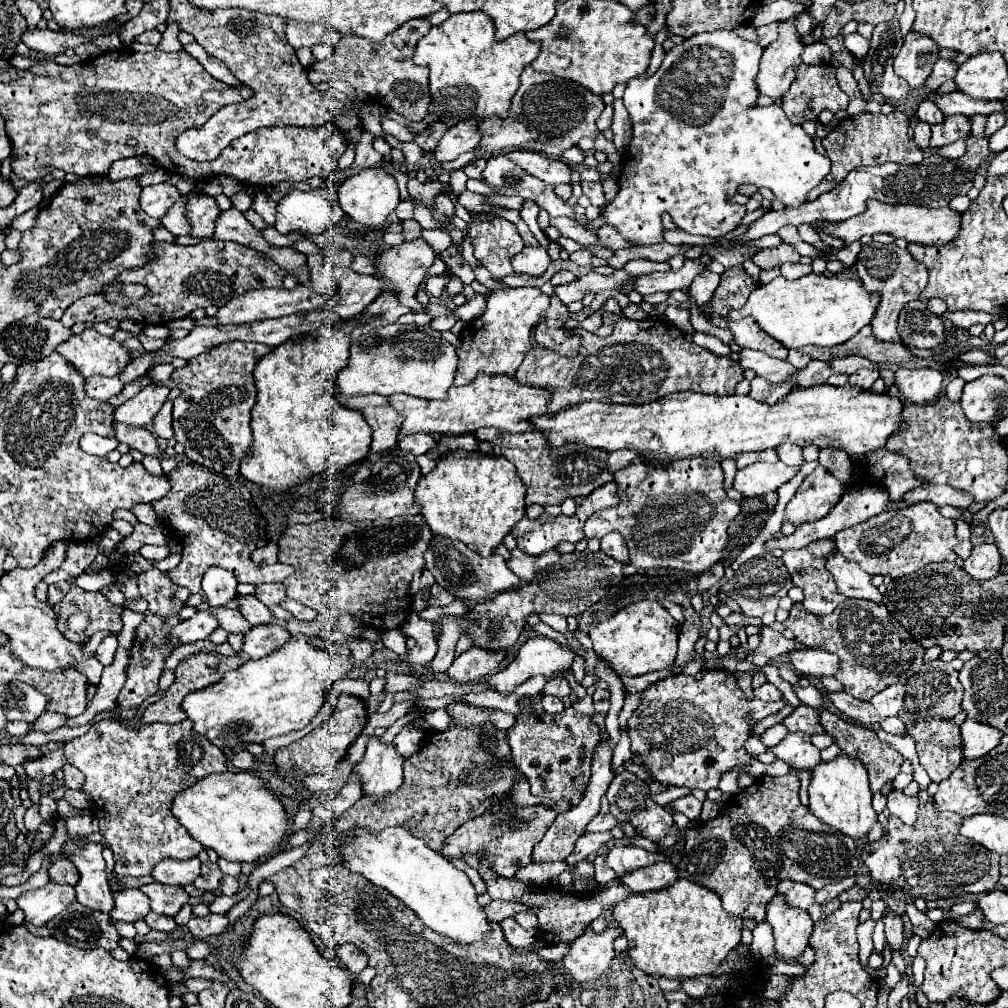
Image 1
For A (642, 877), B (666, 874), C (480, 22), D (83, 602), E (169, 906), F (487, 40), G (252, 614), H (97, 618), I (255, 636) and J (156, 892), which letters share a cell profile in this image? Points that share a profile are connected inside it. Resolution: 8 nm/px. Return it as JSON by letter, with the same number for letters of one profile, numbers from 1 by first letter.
{"A":1,"B":1,"C":2,"D":3,"E":4,"F":2,"G":5,"H":3,"I":6,"J":4}

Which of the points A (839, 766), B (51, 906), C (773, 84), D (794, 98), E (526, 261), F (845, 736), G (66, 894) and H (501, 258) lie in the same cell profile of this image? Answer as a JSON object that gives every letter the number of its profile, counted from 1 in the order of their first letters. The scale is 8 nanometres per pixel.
{"A":1,"B":2,"C":3,"D":4,"E":5,"F":6,"G":2,"H":7}

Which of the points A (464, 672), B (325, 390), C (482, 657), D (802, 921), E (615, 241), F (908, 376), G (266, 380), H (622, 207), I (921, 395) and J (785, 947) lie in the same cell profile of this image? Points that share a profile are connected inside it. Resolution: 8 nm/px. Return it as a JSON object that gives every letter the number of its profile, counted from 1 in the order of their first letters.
{"A":1,"B":2,"C":1,"D":3,"E":4,"F":5,"G":2,"H":6,"I":5,"J":3}

